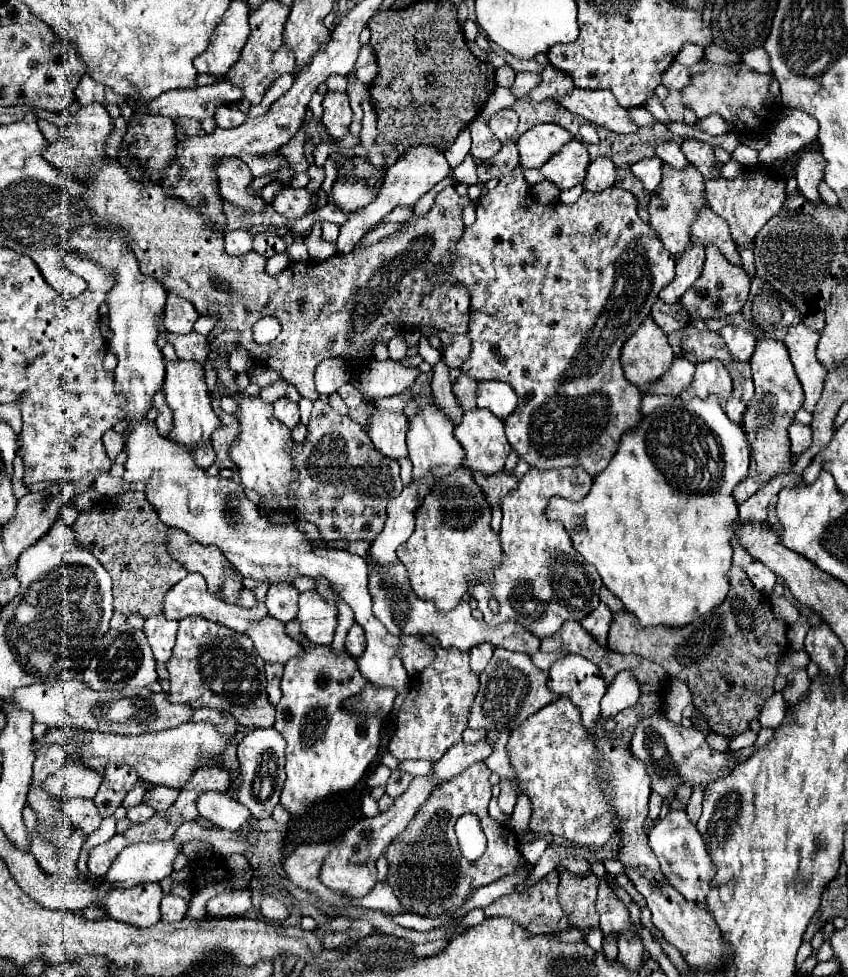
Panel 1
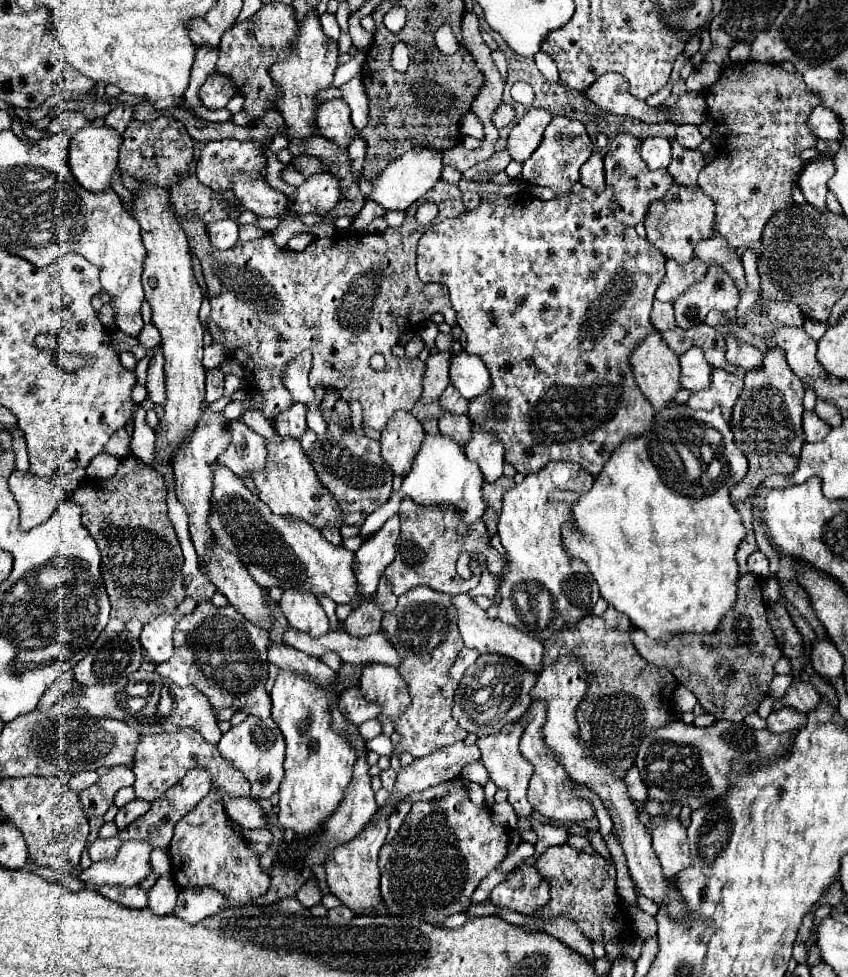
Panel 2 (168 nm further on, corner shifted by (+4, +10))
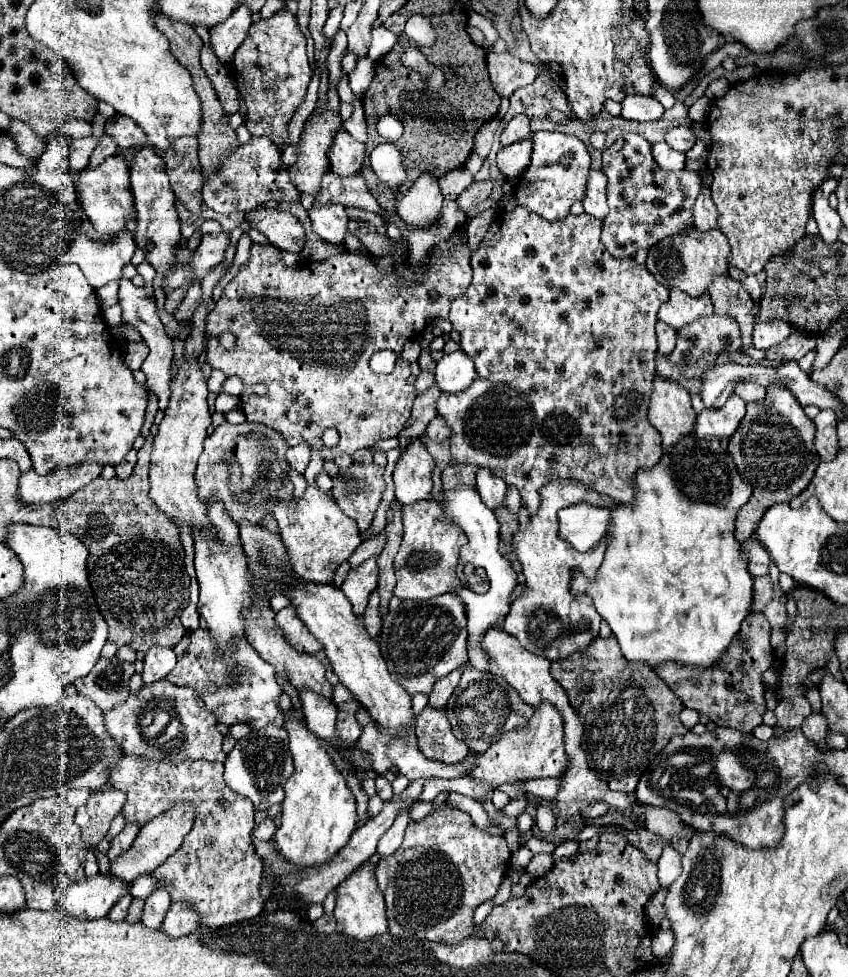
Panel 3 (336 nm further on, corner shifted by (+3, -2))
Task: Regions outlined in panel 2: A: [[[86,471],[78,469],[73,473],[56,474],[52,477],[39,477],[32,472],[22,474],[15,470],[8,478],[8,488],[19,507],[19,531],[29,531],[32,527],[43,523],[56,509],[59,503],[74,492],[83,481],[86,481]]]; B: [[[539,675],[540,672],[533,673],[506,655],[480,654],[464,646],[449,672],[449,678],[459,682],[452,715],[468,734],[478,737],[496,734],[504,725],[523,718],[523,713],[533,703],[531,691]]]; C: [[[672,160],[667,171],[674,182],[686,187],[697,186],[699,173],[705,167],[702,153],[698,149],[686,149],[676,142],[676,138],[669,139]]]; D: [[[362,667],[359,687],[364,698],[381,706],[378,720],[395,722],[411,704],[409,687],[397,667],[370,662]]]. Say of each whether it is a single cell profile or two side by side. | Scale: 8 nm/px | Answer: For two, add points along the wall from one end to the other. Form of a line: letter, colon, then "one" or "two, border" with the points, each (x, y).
A: one
B: two, border (480, 654), (463, 673), (459, 681)
C: one
D: one

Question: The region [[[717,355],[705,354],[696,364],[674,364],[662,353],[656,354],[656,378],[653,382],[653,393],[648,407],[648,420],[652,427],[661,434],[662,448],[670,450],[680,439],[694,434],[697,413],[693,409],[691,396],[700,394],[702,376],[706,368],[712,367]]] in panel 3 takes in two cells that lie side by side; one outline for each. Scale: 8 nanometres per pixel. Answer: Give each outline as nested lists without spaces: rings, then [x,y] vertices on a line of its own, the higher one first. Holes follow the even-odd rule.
[[[662,353],[656,354],[656,374],[659,377],[677,383],[690,393],[690,396],[700,394],[702,376],[706,368],[712,367],[717,355],[705,354],[696,364],[674,364],[666,359]]]
[[[656,376],[648,407],[648,420],[661,434],[664,450],[672,449],[680,439],[694,434],[697,415],[687,390]]]

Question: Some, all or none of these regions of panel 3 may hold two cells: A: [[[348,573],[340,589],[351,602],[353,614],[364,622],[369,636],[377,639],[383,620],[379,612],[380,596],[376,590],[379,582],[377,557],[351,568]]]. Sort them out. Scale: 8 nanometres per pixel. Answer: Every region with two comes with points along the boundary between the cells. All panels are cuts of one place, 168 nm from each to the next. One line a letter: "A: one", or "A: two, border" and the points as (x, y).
A: two, border (375, 590), (368, 596), (361, 618)

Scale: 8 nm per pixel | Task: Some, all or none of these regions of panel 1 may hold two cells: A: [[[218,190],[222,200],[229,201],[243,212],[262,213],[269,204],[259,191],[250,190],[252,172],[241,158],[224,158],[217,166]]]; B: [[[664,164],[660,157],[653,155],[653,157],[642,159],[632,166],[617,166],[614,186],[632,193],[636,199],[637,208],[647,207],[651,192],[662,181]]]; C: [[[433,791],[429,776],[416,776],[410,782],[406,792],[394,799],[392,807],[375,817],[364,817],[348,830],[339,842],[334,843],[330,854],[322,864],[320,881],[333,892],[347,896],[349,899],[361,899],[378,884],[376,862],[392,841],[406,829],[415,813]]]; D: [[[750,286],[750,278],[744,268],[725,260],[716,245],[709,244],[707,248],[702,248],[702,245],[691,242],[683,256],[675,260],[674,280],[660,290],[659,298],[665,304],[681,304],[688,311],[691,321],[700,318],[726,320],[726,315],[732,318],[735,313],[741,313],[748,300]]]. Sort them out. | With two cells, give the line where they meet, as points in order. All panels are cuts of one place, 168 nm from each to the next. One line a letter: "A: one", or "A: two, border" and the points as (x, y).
A: one
B: two, border (631, 166), (631, 170), (650, 192)
C: one
D: two, border (705, 248), (702, 272), (680, 297), (679, 303)

